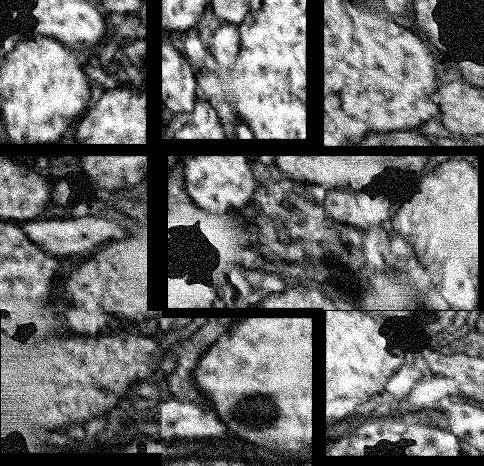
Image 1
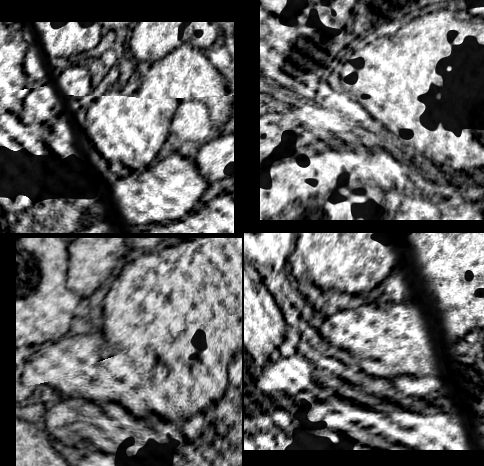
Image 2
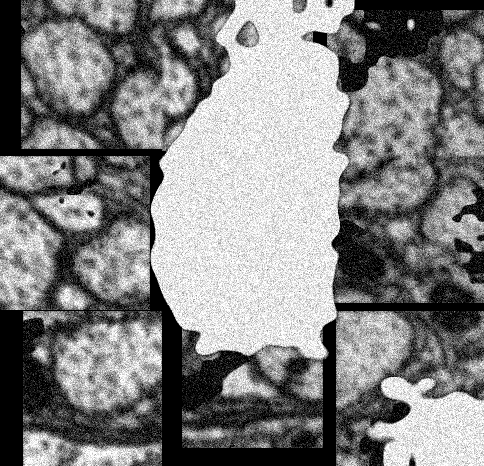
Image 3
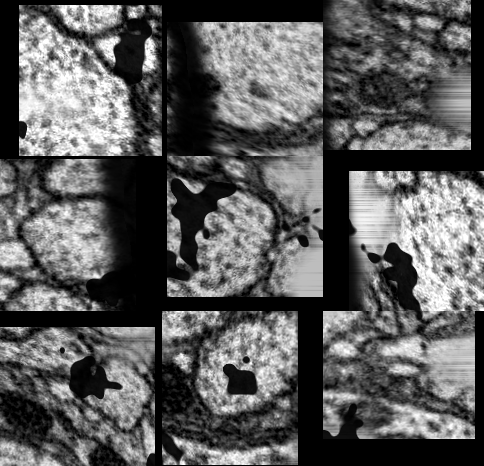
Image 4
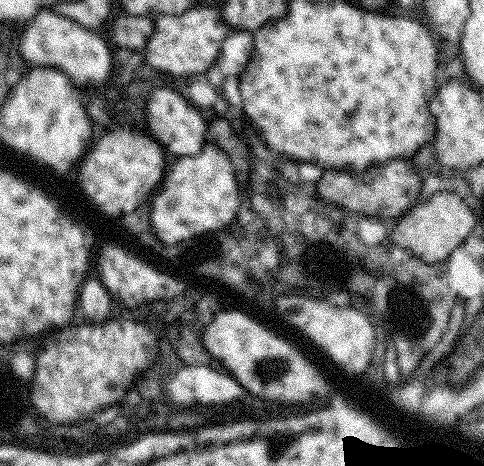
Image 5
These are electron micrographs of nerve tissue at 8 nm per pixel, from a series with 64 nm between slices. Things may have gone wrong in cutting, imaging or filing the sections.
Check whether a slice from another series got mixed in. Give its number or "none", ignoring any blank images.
none

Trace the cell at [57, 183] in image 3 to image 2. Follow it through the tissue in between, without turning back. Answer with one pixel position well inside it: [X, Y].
[161, 195]

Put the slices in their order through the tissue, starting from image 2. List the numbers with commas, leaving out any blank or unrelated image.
2, 1, 5, 4, 3

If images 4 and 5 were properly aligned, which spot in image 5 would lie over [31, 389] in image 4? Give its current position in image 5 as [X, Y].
[342, 235]

